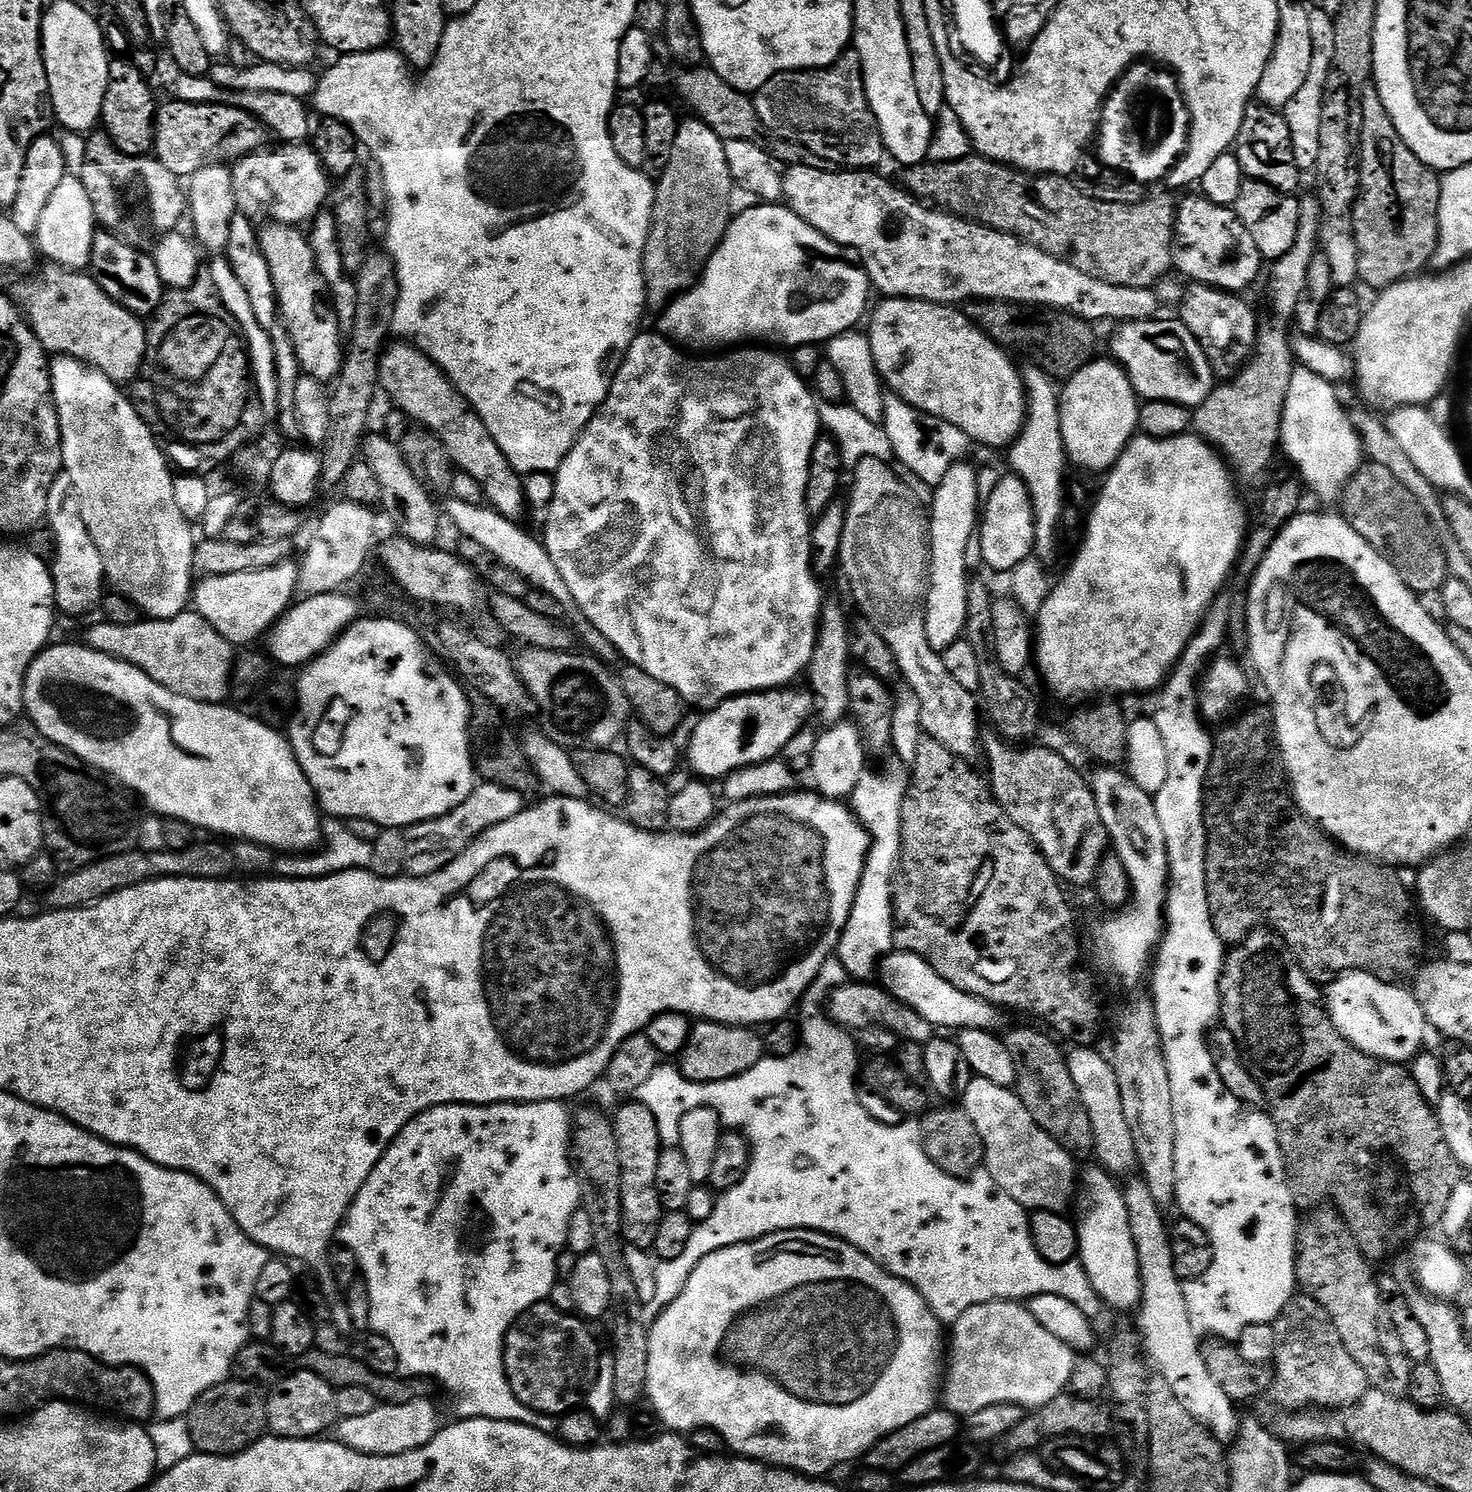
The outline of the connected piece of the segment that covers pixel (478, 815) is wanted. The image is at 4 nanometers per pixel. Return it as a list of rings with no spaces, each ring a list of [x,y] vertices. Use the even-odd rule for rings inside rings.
[[[487,782],[477,783],[475,790],[450,814],[433,820],[423,820],[407,829],[408,845],[406,846],[405,873],[409,876],[429,876],[450,863],[455,856],[461,856],[486,830],[502,822],[510,822],[518,813],[524,811],[526,801],[514,790]]]

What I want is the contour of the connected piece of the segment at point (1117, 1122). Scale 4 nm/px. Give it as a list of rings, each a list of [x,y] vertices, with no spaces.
[[[1073,1047],[1067,1053],[1070,1078],[1074,1078],[1074,1086],[1078,1086],[1080,1100],[1084,1104],[1086,1114],[1094,1130],[1094,1156],[1099,1167],[1107,1168],[1113,1174],[1128,1172],[1137,1167],[1136,1143],[1134,1134],[1126,1122],[1126,1114],[1122,1110],[1122,1090],[1118,1090],[1118,1074],[1114,1070],[1111,1059],[1095,1047]]]

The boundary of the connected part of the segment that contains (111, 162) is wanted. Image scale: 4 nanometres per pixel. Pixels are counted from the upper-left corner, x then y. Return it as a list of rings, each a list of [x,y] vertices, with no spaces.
[[[92,134],[87,139],[88,145],[84,148],[84,161],[80,164],[78,175],[86,186],[86,194],[90,194],[90,206],[96,215],[97,225],[103,231],[111,232],[130,246],[148,250],[165,235],[181,227],[180,219],[186,216],[186,192],[177,176],[170,174],[170,170],[166,170],[166,166],[159,164],[151,155],[122,154],[103,134]]]

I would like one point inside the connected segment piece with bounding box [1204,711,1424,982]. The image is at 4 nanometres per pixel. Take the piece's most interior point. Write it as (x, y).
(1268, 866)

